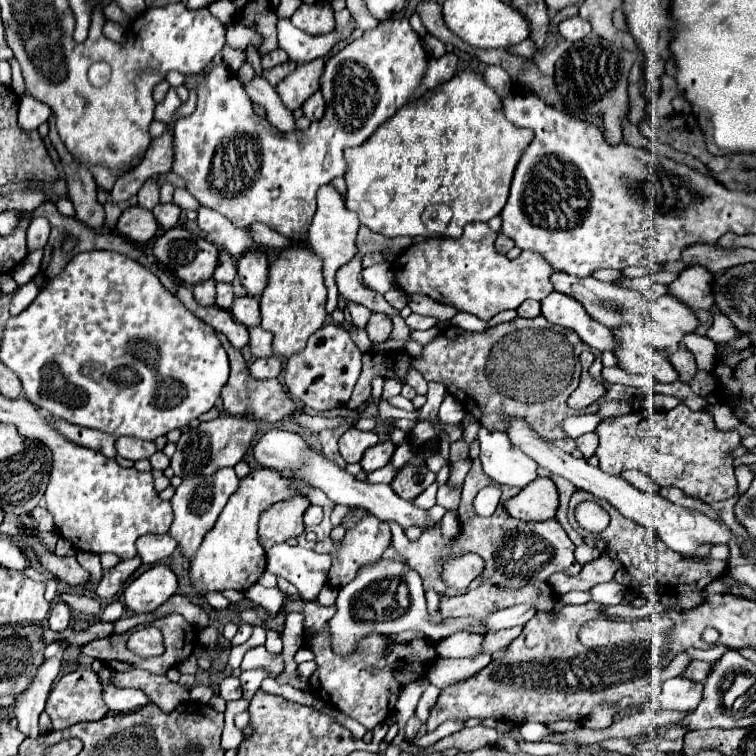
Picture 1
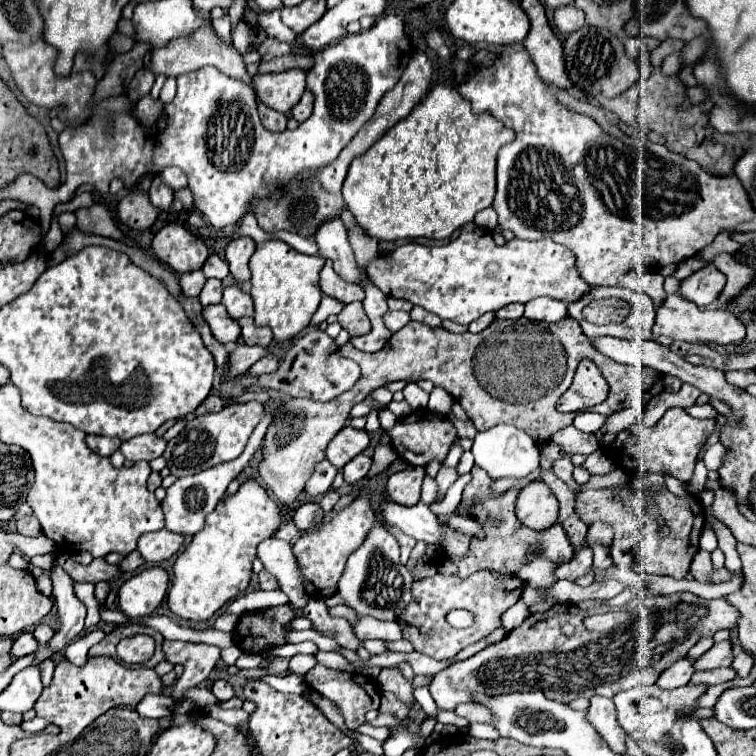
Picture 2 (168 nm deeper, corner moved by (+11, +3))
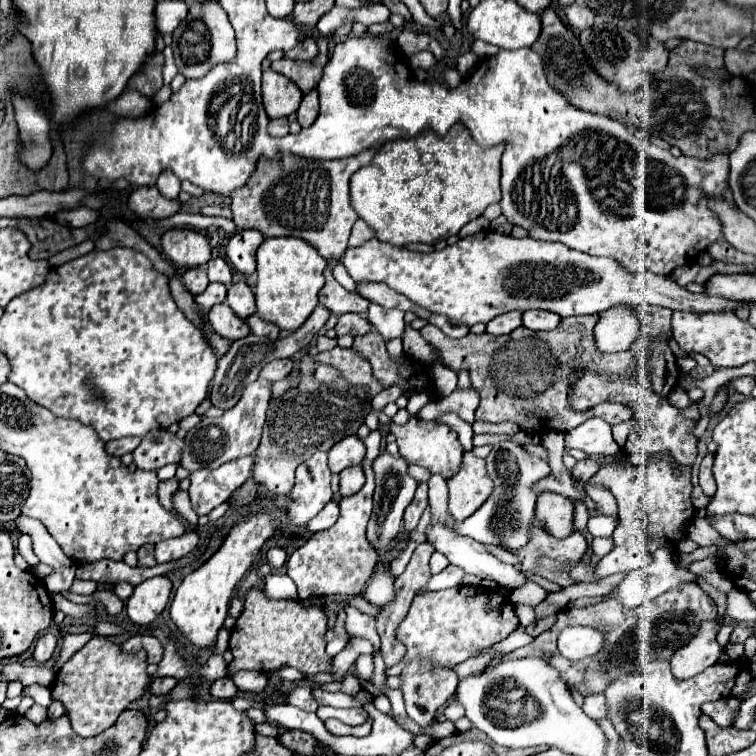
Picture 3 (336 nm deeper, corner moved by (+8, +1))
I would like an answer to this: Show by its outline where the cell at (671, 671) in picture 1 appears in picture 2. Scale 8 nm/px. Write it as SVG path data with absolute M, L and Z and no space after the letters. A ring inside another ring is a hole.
M702 638L689 650L686 657L690 660L696 660L708 649L710 649L713 645L713 638Z

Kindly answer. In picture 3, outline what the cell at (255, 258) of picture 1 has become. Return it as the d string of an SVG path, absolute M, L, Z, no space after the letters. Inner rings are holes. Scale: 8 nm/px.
M255 229L237 231L231 237L231 241L227 245L227 257L239 273L251 275L255 271L255 251L263 243L263 239L265 239L263 233L255 231Z

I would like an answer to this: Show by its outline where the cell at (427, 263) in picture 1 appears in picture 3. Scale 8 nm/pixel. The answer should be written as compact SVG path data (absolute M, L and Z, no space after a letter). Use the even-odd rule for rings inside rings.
M479 231L433 253L415 253L405 247L369 239L361 247L347 249L343 265L357 283L387 283L421 307L443 313L469 327L475 323L489 323L493 317L507 311L529 309L545 309L561 317L571 317L601 313L619 303L631 307L659 305L673 311L697 313L737 309L741 305L723 297L691 293L685 287L679 287L671 277L649 271L623 271L615 259L591 257L569 249L563 243L537 241L531 237L515 239L495 231Z

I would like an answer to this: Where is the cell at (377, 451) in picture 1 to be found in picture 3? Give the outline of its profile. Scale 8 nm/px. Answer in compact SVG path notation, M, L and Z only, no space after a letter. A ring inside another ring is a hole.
M359 465L347 467L345 471L339 473L339 477L341 477L341 481L339 481L339 493L343 497L347 497L351 493L357 493L363 487L363 483L365 483L365 475L363 475L363 469Z

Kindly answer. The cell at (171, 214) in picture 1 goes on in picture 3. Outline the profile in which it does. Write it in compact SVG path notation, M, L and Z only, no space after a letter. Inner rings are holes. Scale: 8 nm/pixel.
M163 171L163 175L159 175L159 179L157 179L157 189L167 199L177 199L179 191L181 191L181 181L179 181L179 177L173 175L173 171Z

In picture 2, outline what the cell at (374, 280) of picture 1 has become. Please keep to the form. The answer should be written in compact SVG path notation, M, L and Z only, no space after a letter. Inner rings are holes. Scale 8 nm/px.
M362 227L348 231L348 235L350 235L350 243L352 243L352 249L354 249L356 263L360 263L360 267L366 269L368 261L378 257L378 241L368 237Z

